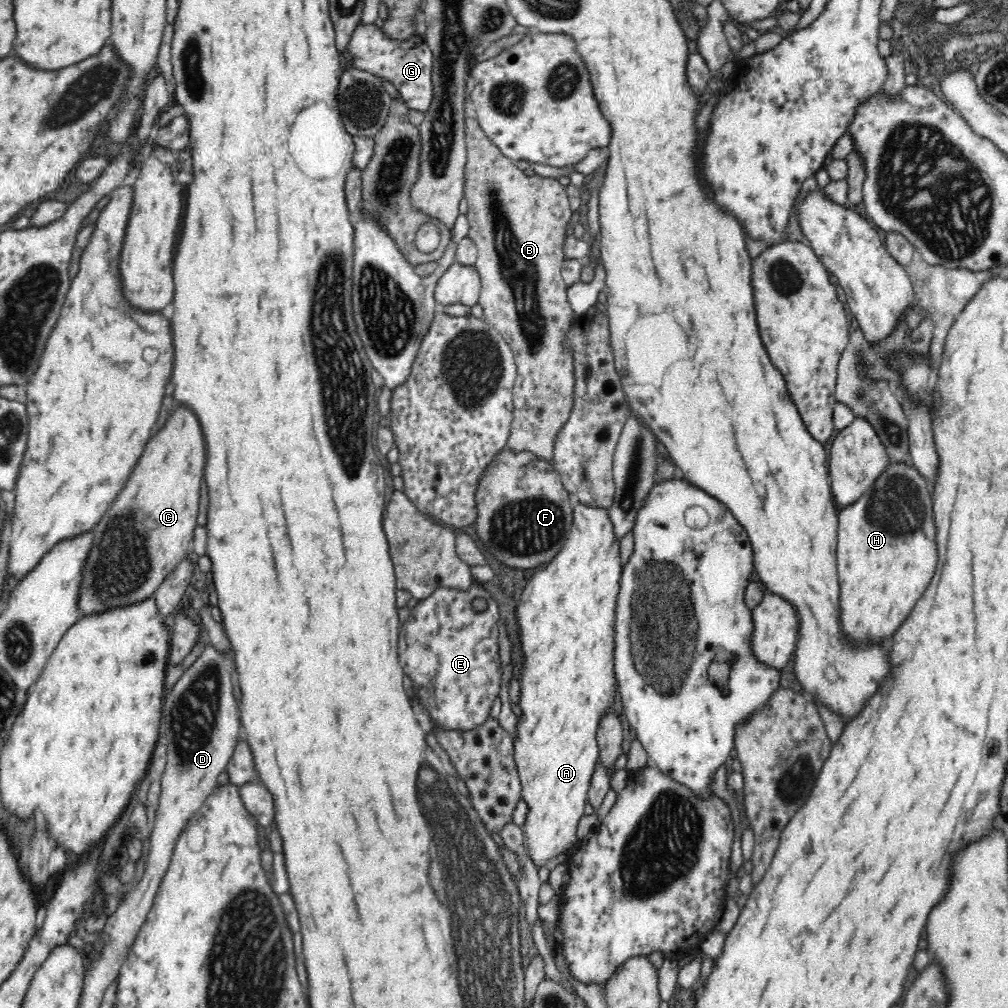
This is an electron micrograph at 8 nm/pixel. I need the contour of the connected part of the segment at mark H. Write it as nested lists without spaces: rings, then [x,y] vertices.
[[[908,462],[889,463],[874,481],[871,488],[866,491],[854,504],[844,507],[838,511],[837,524],[837,572],[840,578],[840,612],[842,612],[842,628],[844,634],[854,642],[854,644],[864,644],[864,642],[878,642],[878,640],[889,640],[898,630],[898,627],[909,618],[918,599],[931,584],[937,568],[937,543],[935,542],[935,520],[933,513],[933,496],[931,486],[927,480],[918,472],[918,469]]]

